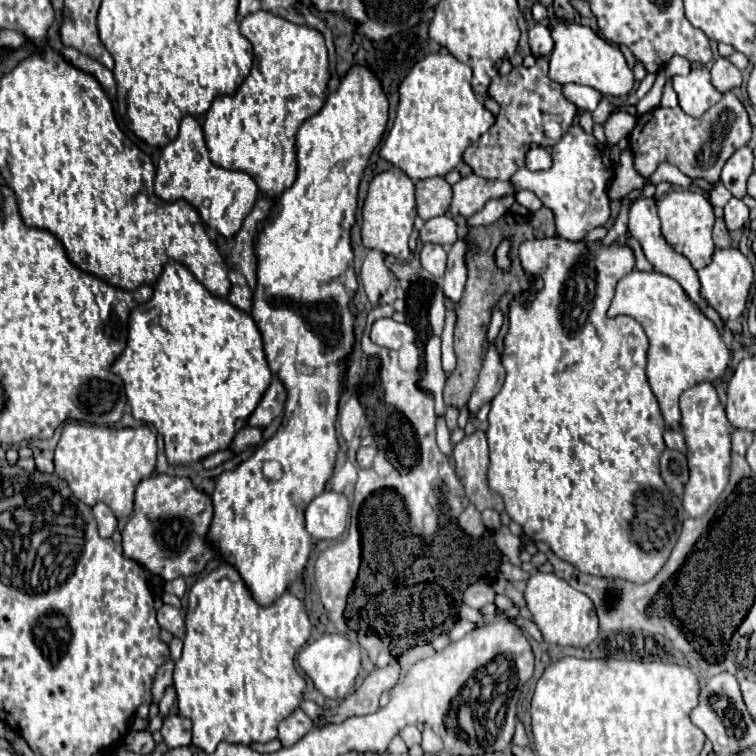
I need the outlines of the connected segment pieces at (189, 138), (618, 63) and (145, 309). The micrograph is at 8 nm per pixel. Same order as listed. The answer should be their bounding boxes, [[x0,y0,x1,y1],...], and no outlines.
[[154,116,258,240],[548,22,634,96],[112,260,272,464]]

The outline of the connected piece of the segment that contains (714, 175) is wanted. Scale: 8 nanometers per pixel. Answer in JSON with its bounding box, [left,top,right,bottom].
[630,92,750,182]

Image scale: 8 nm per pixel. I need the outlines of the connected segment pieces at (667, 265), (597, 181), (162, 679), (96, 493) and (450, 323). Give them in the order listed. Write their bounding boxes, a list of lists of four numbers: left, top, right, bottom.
[[628,198,724,334],[510,124,614,240],[152,660,174,702],[56,421,157,518],[442,300,456,374]]

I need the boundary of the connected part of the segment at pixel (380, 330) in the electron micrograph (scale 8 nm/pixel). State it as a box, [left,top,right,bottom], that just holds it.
[372,318,416,350]

